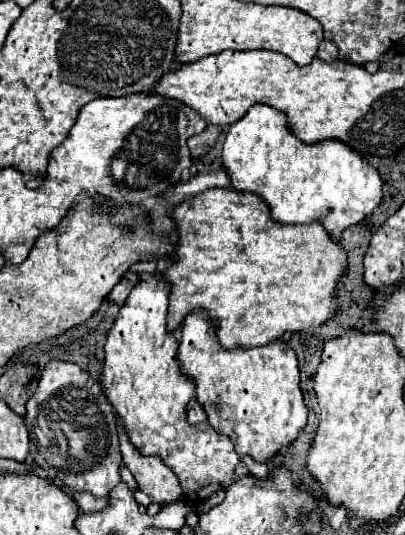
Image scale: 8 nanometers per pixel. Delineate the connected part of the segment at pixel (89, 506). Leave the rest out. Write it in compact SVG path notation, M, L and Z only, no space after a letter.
M73 493L73 497L75 497L75 501L79 503L79 509L85 511L85 513L103 511L105 507L109 507L109 497L97 499L97 497L91 497L89 493Z

